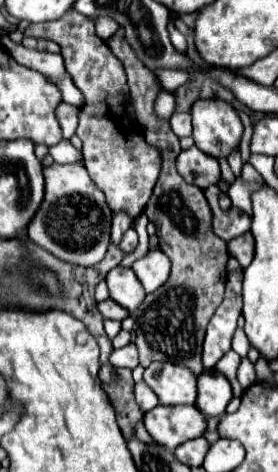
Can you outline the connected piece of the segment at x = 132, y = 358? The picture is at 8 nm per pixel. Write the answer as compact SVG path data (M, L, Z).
M130 343L130 345L122 347L122 349L114 349L112 357L110 357L110 365L134 369L138 365L138 349L136 349L136 345Z

